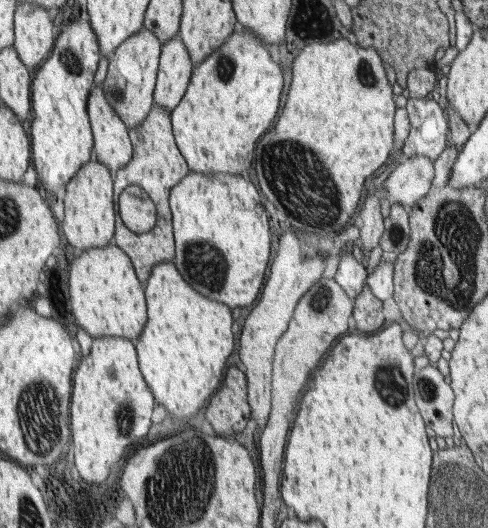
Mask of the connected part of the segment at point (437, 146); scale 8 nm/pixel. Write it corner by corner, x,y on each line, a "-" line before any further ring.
428,98
408,99
406,109
410,121
410,134
402,147
403,158
428,157
435,162
446,149
446,135
449,135
447,116
437,101

